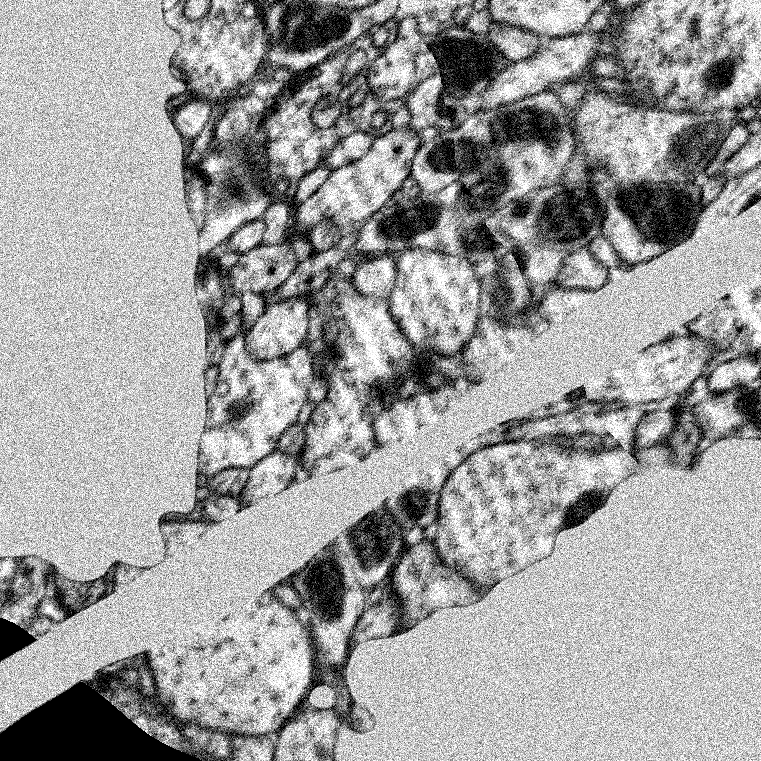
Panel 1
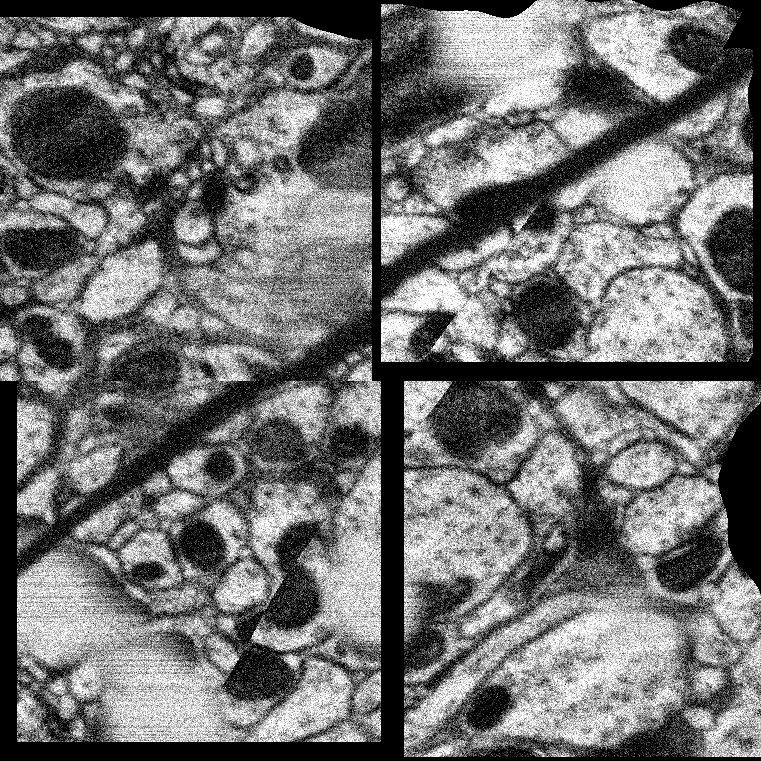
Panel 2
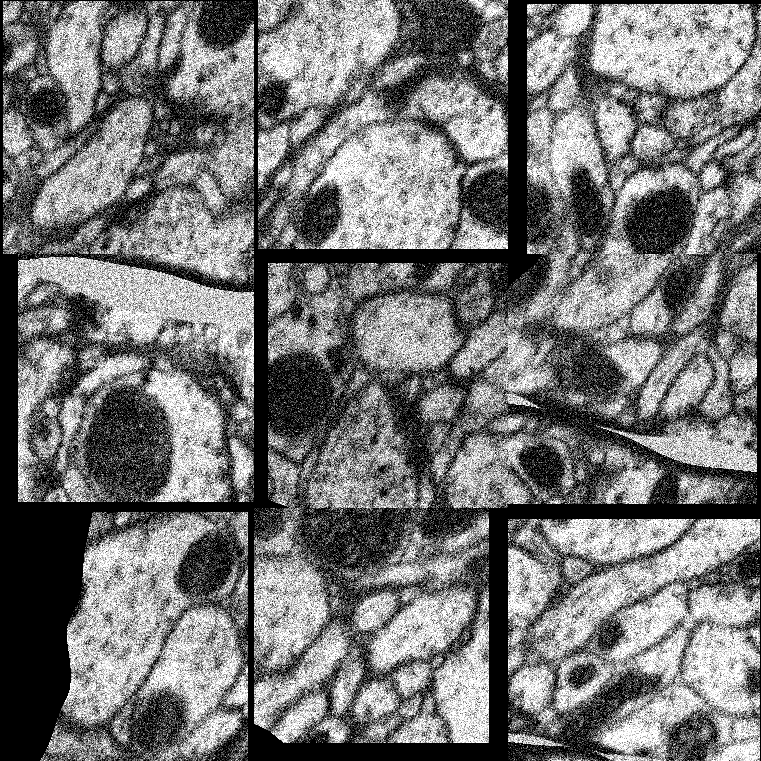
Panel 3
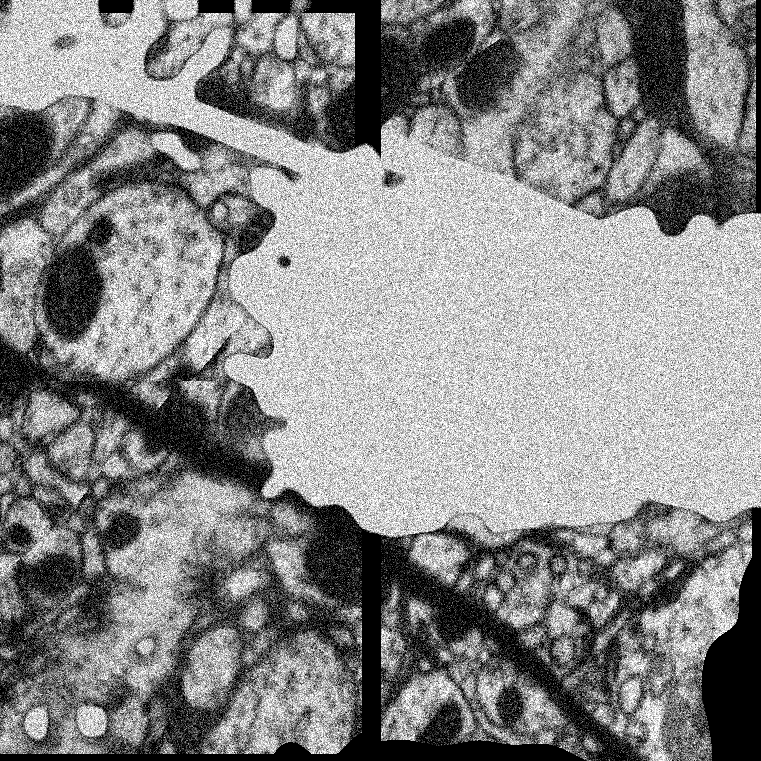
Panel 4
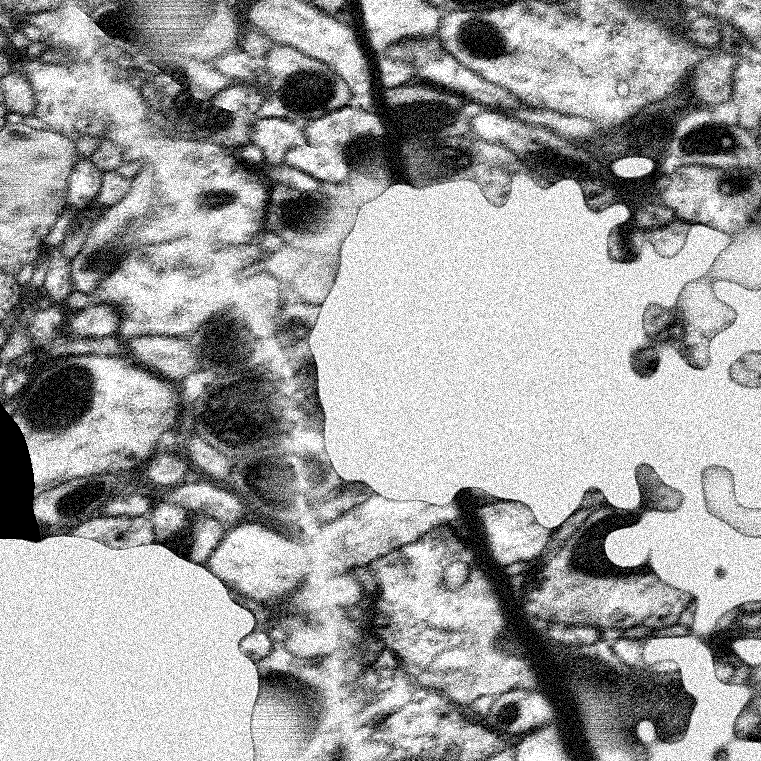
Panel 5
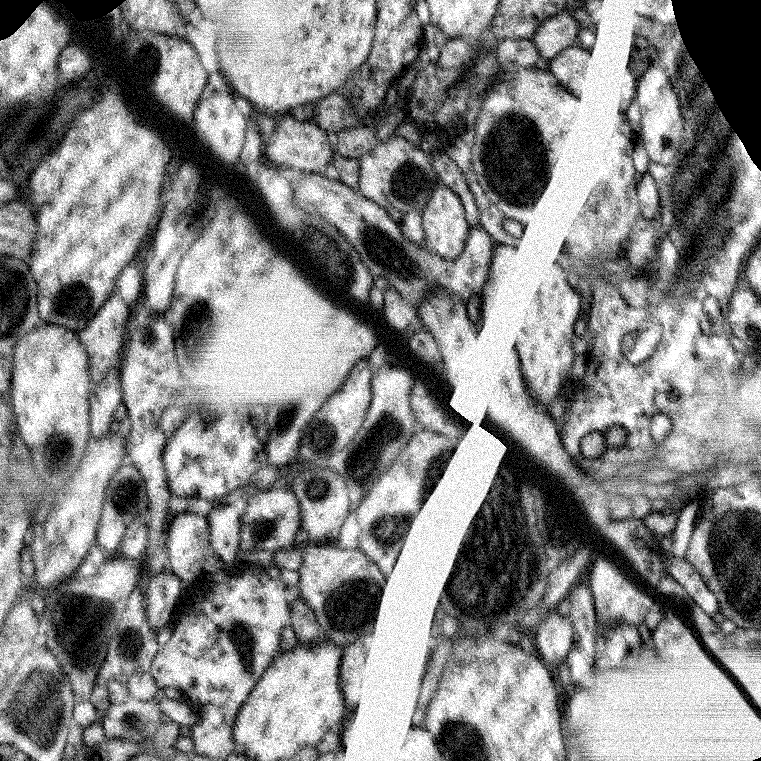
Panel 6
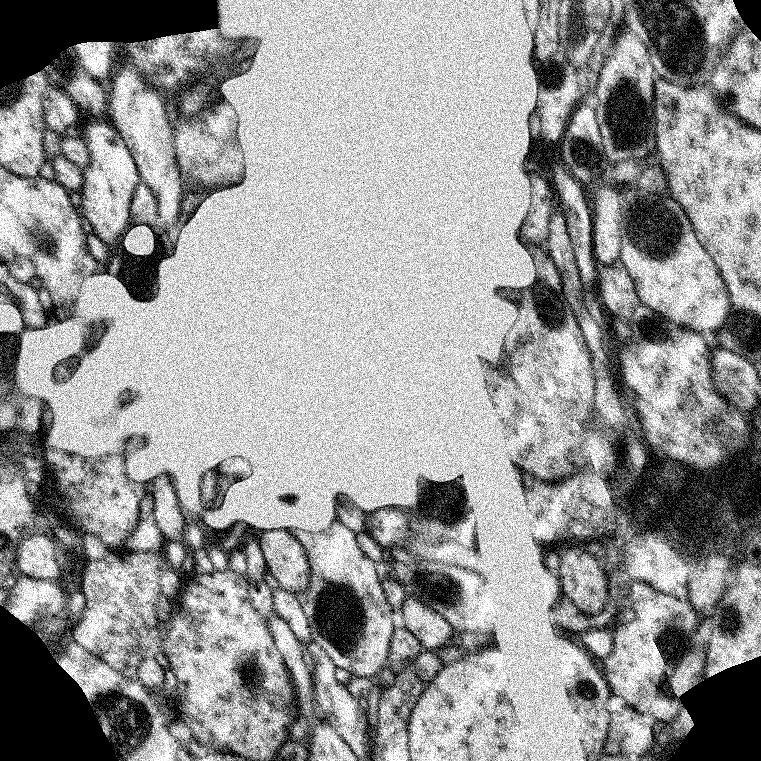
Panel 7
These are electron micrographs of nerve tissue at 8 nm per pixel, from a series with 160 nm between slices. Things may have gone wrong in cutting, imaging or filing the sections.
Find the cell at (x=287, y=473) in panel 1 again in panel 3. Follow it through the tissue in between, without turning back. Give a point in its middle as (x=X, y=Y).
(x=616, y=123)

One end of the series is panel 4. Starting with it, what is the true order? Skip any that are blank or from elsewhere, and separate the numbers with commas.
4, 2, 5, 6, 3, 7, 1

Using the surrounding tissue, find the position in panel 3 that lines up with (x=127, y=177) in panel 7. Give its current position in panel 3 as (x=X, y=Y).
(x=380, y=646)

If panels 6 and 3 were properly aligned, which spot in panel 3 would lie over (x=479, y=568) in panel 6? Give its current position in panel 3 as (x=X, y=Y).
(x=333, y=514)

